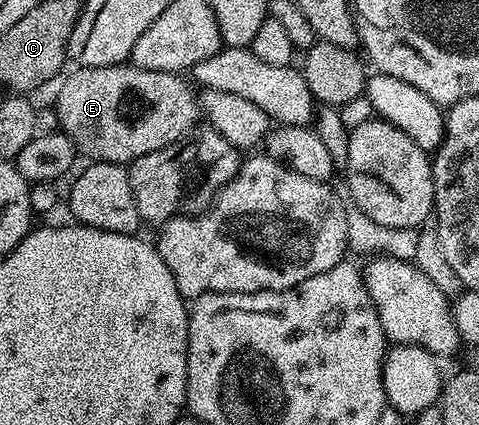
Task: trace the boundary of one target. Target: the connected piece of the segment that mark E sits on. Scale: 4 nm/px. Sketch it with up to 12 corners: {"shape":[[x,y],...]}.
{"shape":[[80,66],[55,109],[89,159],[130,164],[197,129],[187,77]]}

